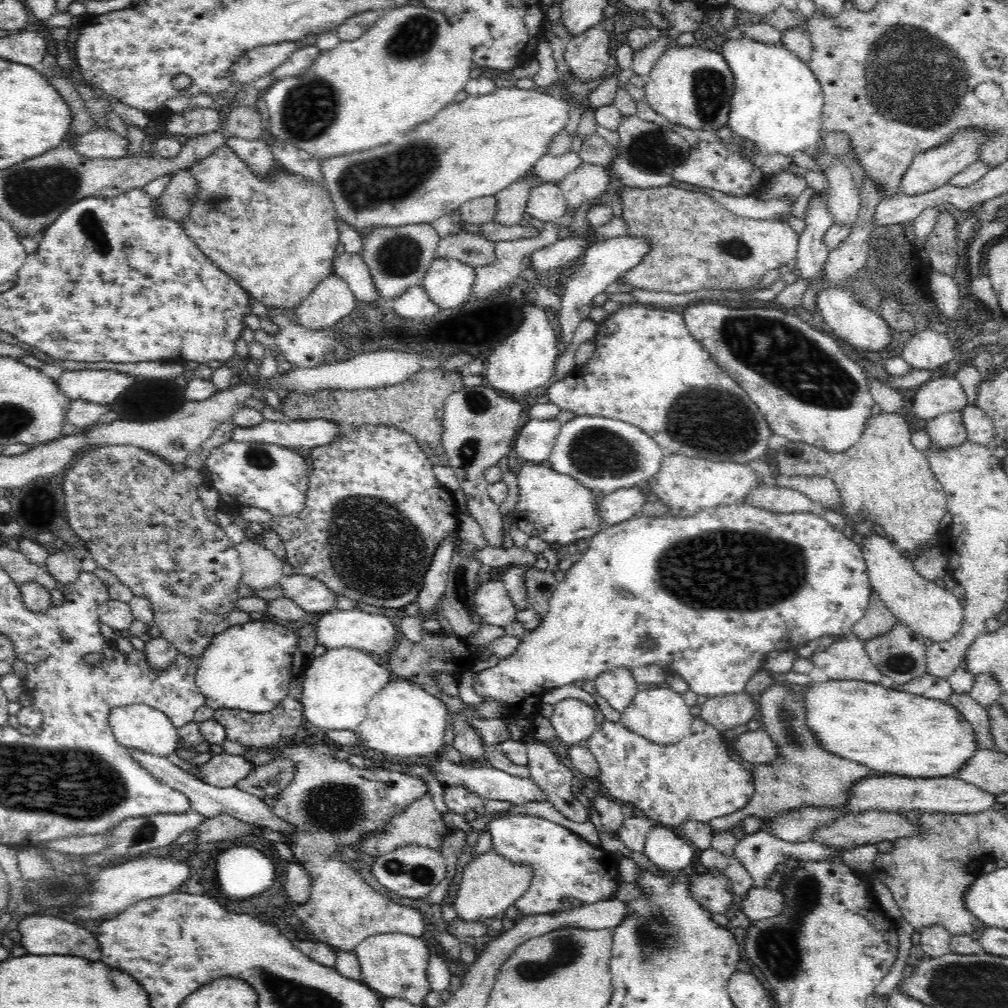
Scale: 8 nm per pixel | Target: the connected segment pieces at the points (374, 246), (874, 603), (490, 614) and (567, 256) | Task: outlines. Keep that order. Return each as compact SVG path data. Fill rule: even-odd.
M430 223L372 227L371 231L360 235L364 246L357 259L367 264L378 294L389 302L404 294L408 288L422 284L428 267L436 257L440 239Z
M872 592L864 616L852 626L850 634L866 642L887 634L898 623L898 618L888 609L886 603Z
M502 579L478 584L474 604L482 622L504 627L515 620L517 610Z
M585 235L558 239L554 243L539 248L534 254L531 254L530 262L532 264L529 268L540 276L545 276L549 273L548 271L558 266L569 265L571 260L584 254L585 250L590 246L590 242L594 243L596 240L591 240Z

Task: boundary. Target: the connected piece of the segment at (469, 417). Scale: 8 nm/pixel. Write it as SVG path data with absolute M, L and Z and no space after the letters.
M485 384L454 392L444 406L442 445L468 502L469 514L482 528L488 547L502 547L504 517L499 506L487 494L489 482L484 470L510 454L522 410L522 405L515 398L500 394Z

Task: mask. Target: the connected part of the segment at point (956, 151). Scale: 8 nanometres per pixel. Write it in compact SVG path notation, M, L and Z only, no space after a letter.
M962 127L944 144L919 152L913 159L909 170L902 176L902 192L914 196L924 194L924 192L935 191L940 186L948 184L952 176L966 170L966 168L981 158L980 148L982 148L982 144L984 144L984 133L982 131L978 131L974 127Z

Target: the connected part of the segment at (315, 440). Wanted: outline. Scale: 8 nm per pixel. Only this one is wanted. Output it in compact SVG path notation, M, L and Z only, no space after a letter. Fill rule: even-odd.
M322 418L311 420L272 422L265 420L258 426L241 428L235 426L231 440L234 442L252 442L274 444L294 450L303 446L314 449L330 444L342 434L343 426L330 423Z

